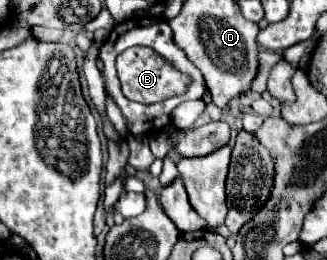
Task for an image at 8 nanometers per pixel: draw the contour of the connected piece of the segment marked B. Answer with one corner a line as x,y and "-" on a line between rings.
132,47
120,53
120,57
116,59
116,69
118,69
124,97
128,97
130,101
138,101
138,103
156,103
156,101
162,101
174,95
182,95
188,83
192,83
188,75
180,75
180,71
172,67
172,63
164,61
164,57
154,53
150,47

